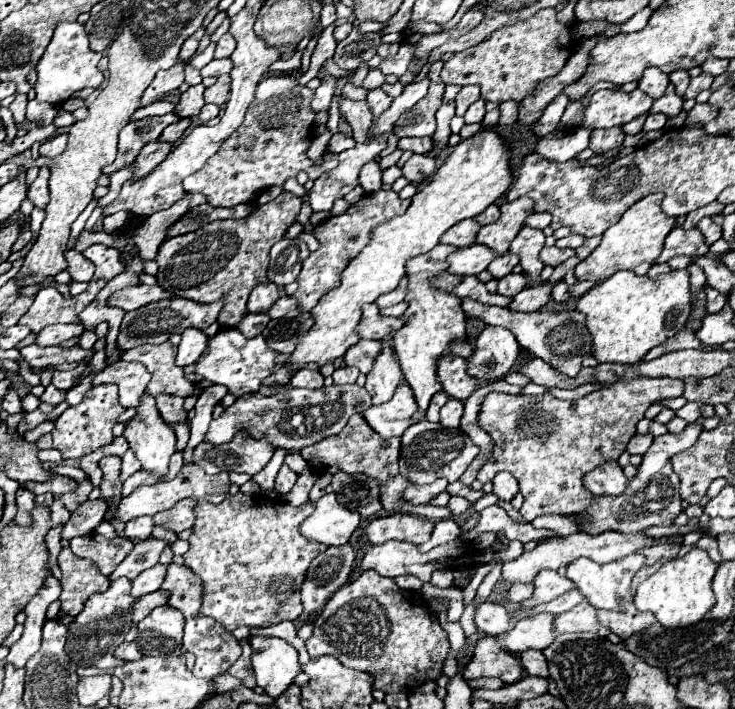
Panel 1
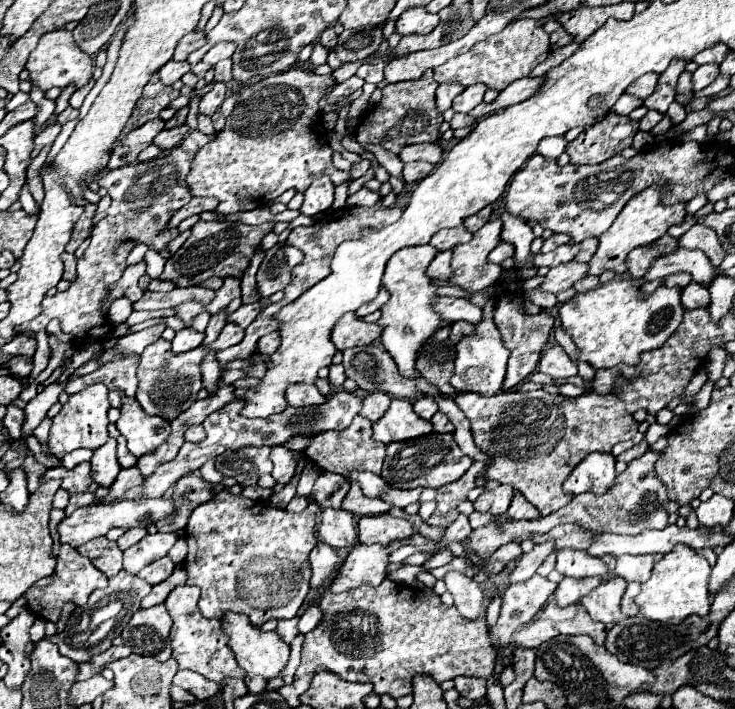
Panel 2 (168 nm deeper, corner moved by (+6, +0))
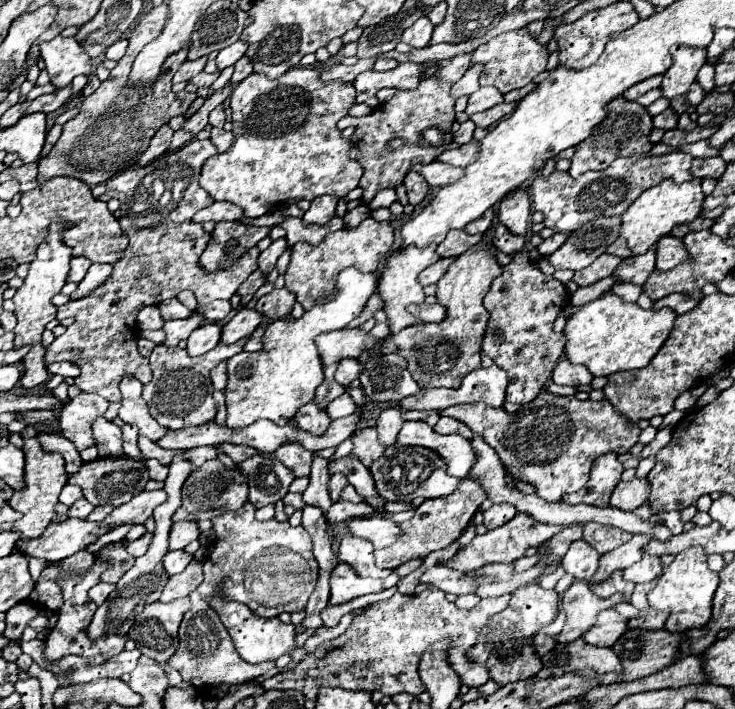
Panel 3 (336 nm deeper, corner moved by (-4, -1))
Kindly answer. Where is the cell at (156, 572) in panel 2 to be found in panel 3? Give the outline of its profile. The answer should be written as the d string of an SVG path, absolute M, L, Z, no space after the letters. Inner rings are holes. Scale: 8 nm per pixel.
M169 551L165 557L163 557L163 567L167 571L167 575L177 575L181 573L189 563L191 563L193 555L185 553L185 551Z

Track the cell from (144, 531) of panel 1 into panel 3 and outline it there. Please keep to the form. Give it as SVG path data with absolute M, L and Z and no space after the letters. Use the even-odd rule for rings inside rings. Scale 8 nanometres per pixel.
M145 533L141 539L137 539L137 541L133 541L133 543L127 543L127 551L129 551L133 557L141 557L141 555L149 549L151 539L153 539L153 535L151 535L151 533Z

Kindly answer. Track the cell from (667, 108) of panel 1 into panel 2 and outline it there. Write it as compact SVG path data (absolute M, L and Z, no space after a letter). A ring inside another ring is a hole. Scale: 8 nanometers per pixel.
M673 60L673 64L669 64L669 68L663 74L659 74L659 82L657 82L655 92L643 100L643 104L649 110L657 110L661 114L667 112L669 104L675 100L677 80L679 80L681 72L685 70L685 66L687 66L687 60Z

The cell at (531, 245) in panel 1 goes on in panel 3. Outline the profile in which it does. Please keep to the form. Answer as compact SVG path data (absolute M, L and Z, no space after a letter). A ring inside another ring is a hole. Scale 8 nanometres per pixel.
M523 189L507 195L499 205L499 221L513 233L527 237L531 225L531 203Z

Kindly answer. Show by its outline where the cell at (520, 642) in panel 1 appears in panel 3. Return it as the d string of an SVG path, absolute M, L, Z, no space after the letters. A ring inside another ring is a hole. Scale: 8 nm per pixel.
M573 583L561 599L561 607L567 615L563 631L555 637L557 643L569 643L575 641L577 637L581 637L593 623L599 611L615 607L617 603L621 603L621 597L609 597L609 599L601 599L595 597L595 593L591 593L587 583Z

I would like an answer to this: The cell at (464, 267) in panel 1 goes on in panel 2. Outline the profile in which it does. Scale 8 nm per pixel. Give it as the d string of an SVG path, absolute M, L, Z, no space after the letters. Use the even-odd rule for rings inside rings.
M445 250L445 252L439 252L433 262L429 264L427 272L429 272L429 278L439 278L439 280L447 280L451 276L451 250Z

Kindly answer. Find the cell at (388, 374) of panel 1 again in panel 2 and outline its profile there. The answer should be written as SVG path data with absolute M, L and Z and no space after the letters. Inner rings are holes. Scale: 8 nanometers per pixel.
M373 392L373 394L365 396L365 400L363 400L363 408L361 408L359 416L377 422L377 420L387 412L389 404L391 404L391 398L389 398L387 394L383 394L383 392Z

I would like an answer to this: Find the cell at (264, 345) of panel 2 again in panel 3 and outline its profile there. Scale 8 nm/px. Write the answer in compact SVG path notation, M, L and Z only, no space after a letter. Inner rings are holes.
M263 327L255 329L253 337L247 339L245 343L245 351L259 351L259 349L263 349Z

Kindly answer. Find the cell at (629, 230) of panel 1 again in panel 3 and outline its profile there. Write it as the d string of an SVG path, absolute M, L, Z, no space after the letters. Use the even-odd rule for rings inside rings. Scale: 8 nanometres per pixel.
M669 179L661 185L655 185L647 191L643 191L633 201L633 205L627 209L627 213L621 217L621 237L625 237L627 247L631 249L631 255L645 253L661 237L669 235L673 227L689 225L701 213L703 199L705 199L705 195L701 191L701 179L695 179L689 183L679 183L679 185Z

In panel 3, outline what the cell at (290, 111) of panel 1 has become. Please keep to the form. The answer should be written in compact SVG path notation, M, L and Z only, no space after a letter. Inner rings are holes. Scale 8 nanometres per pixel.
M293 67L277 79L267 79L263 73L251 73L239 85L235 85L229 105L233 121L233 145L225 153L209 157L201 169L201 187L217 201L231 201L243 209L247 217L261 217L269 211L285 209L301 199L313 201L319 195L345 197L359 185L363 169L357 161L351 161L347 151L349 141L341 137L337 121L347 115L355 103L355 87L341 79L323 81L315 67Z

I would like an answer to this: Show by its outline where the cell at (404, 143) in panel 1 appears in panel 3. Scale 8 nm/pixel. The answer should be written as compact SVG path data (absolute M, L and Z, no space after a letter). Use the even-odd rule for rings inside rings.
M469 141L467 145L461 145L461 147L443 151L443 153L437 157L437 161L443 161L443 163L455 165L455 167L467 167L467 165L475 159L477 149L479 149L479 143L477 143L477 141Z

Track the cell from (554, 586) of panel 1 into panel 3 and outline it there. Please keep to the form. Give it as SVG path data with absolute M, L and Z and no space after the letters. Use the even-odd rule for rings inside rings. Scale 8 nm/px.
M529 583L511 595L509 605L501 613L491 617L489 625L483 627L479 641L471 647L469 657L473 661L483 661L491 669L491 679L499 681L501 685L519 681L519 679L529 679L543 667L541 659L535 657L533 637L541 627L553 623L557 613L559 613L557 591L543 589L537 583Z

